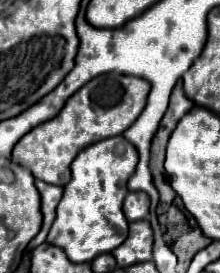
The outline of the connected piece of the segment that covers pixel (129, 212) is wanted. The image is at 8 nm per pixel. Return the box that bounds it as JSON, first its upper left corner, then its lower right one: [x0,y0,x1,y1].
[124,191,150,221]

